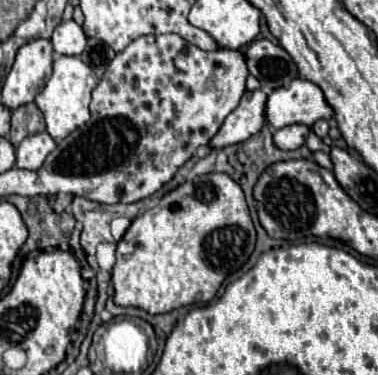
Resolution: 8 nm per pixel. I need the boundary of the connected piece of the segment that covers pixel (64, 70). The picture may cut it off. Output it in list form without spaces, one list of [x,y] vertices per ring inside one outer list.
[[[58,56],[54,60],[54,72],[42,92],[36,96],[36,106],[42,110],[46,120],[46,132],[54,140],[62,140],[80,128],[90,118],[90,94],[98,84],[98,76],[76,56]]]

